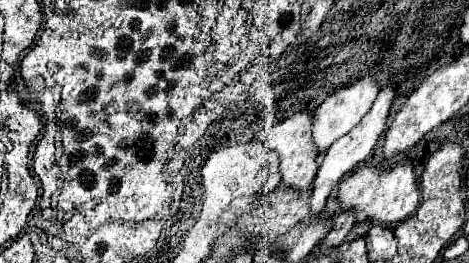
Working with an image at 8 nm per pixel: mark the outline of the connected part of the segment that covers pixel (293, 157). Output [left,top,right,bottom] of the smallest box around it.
[256,111,318,193]

